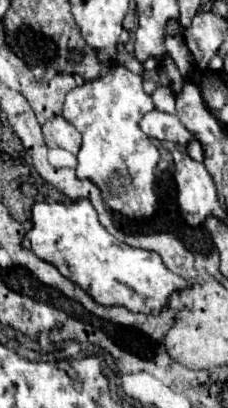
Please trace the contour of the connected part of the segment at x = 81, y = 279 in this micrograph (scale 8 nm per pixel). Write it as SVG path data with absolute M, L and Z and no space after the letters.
M87 200L69 204L39 202L33 206L33 228L23 238L23 248L53 264L65 278L81 286L103 306L125 306L131 312L159 314L173 292L191 284L173 274L157 252L131 248L111 236L97 220L97 212Z

